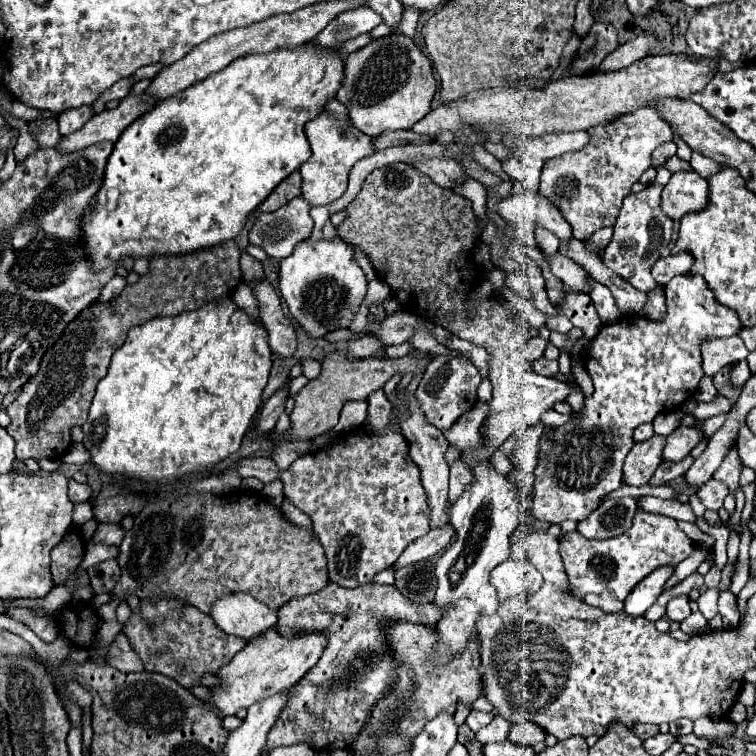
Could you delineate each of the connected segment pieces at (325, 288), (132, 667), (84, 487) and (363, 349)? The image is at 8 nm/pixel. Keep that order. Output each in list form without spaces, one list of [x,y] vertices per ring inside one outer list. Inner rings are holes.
[[[332,238],[332,240],[302,240],[296,244],[294,252],[280,260],[280,292],[288,304],[290,314],[294,320],[300,324],[300,328],[310,336],[310,338],[324,338],[332,330],[348,328],[350,322],[354,320],[364,296],[366,296],[366,286],[368,280],[362,272],[362,268],[354,260],[354,248],[348,246],[342,238]]]
[[[118,634],[114,642],[108,646],[106,664],[114,666],[120,672],[140,672],[142,670],[142,662],[138,660],[136,652],[132,652],[128,640],[122,634]]]
[[[70,480],[70,492],[68,492],[70,500],[76,504],[76,502],[88,502],[90,496],[92,496],[92,490],[88,484],[78,484],[76,480]]]
[[[370,332],[370,334],[364,334],[362,338],[358,340],[352,340],[350,342],[350,354],[354,358],[370,358],[370,356],[380,356],[384,352],[384,342],[380,340],[378,334]]]

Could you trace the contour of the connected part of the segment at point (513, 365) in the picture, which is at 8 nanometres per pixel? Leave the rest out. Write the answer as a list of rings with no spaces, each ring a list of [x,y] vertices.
[[[394,162],[394,164],[388,164],[388,166],[384,166],[384,168],[378,168],[378,170],[370,172],[370,174],[366,176],[364,184],[362,184],[362,190],[360,190],[358,196],[346,206],[344,212],[346,212],[346,220],[338,226],[338,234],[340,234],[348,244],[360,248],[360,250],[368,256],[372,268],[376,270],[376,276],[378,276],[382,282],[386,282],[386,284],[390,286],[392,298],[398,300],[398,304],[400,304],[400,308],[402,308],[404,312],[410,312],[410,314],[414,314],[414,316],[418,316],[418,318],[422,318],[422,320],[428,320],[428,322],[432,322],[432,324],[436,324],[436,326],[442,326],[442,328],[450,330],[452,334],[460,336],[462,340],[468,340],[468,342],[472,342],[472,344],[484,348],[484,350],[490,354],[488,366],[490,366],[490,382],[492,382],[492,386],[494,386],[494,396],[492,396],[492,400],[488,402],[488,404],[490,404],[490,410],[492,410],[492,414],[490,414],[490,424],[486,424],[486,440],[490,440],[490,452],[494,452],[494,450],[496,450],[508,436],[512,436],[518,428],[528,426],[528,424],[538,424],[540,418],[542,418],[542,414],[544,414],[546,410],[550,410],[556,402],[564,402],[564,400],[574,392],[574,386],[572,386],[568,380],[558,380],[558,378],[552,378],[552,376],[540,376],[540,374],[536,374],[536,372],[532,370],[532,366],[520,356],[518,344],[520,344],[522,340],[530,338],[530,334],[528,334],[528,330],[526,330],[526,328],[528,328],[528,322],[522,318],[522,314],[518,314],[516,310],[510,310],[508,306],[504,306],[500,300],[496,300],[496,296],[486,296],[484,300],[478,300],[478,298],[476,298],[476,290],[478,290],[478,286],[482,284],[484,270],[482,270],[482,264],[476,260],[476,254],[478,254],[478,236],[476,236],[476,234],[478,234],[478,220],[476,220],[476,216],[474,216],[474,212],[472,212],[472,202],[470,202],[468,198],[464,198],[462,194],[456,194],[454,190],[446,190],[446,188],[434,184],[434,182],[430,180],[430,176],[426,176],[424,172],[416,170],[414,166],[410,166],[410,164],[406,164],[406,162]]]

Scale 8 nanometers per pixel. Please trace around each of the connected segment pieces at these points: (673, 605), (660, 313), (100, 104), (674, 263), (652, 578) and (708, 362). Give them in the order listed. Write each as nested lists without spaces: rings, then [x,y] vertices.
[[[680,596],[670,600],[668,608],[666,608],[666,616],[670,622],[682,622],[684,618],[690,616],[690,600],[688,596]]]
[[[664,288],[658,290],[650,290],[648,292],[648,302],[646,302],[646,316],[654,322],[660,322],[664,318],[666,312],[666,304],[664,304]]]
[[[122,78],[122,80],[118,80],[114,86],[110,86],[110,88],[92,104],[94,114],[100,114],[100,112],[104,110],[104,106],[106,106],[110,100],[122,100],[122,98],[130,92],[132,84],[134,84],[132,78]]]
[[[678,252],[678,254],[670,254],[666,258],[660,258],[654,268],[652,268],[652,276],[656,278],[656,282],[666,284],[670,282],[674,276],[678,274],[686,274],[694,264],[694,256],[690,252]]]
[[[668,564],[668,566],[656,568],[654,572],[650,572],[650,576],[646,576],[646,580],[642,580],[642,584],[638,584],[638,588],[634,588],[634,592],[630,592],[630,596],[626,598],[626,604],[624,604],[626,614],[630,614],[630,616],[644,616],[644,612],[662,594],[664,584],[674,574],[674,570],[676,570],[676,566]]]
[[[730,336],[728,340],[722,338],[706,340],[706,344],[702,346],[706,376],[714,376],[718,370],[734,362],[740,362],[746,356],[748,356],[748,348],[744,346],[744,340],[740,336]]]

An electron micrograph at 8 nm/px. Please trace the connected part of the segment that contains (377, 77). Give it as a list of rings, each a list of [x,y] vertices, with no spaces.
[[[390,34],[372,40],[368,46],[346,56],[344,82],[336,100],[348,108],[352,126],[368,136],[378,136],[388,128],[412,128],[430,112],[434,94],[436,80],[430,60],[412,38],[404,34]]]

